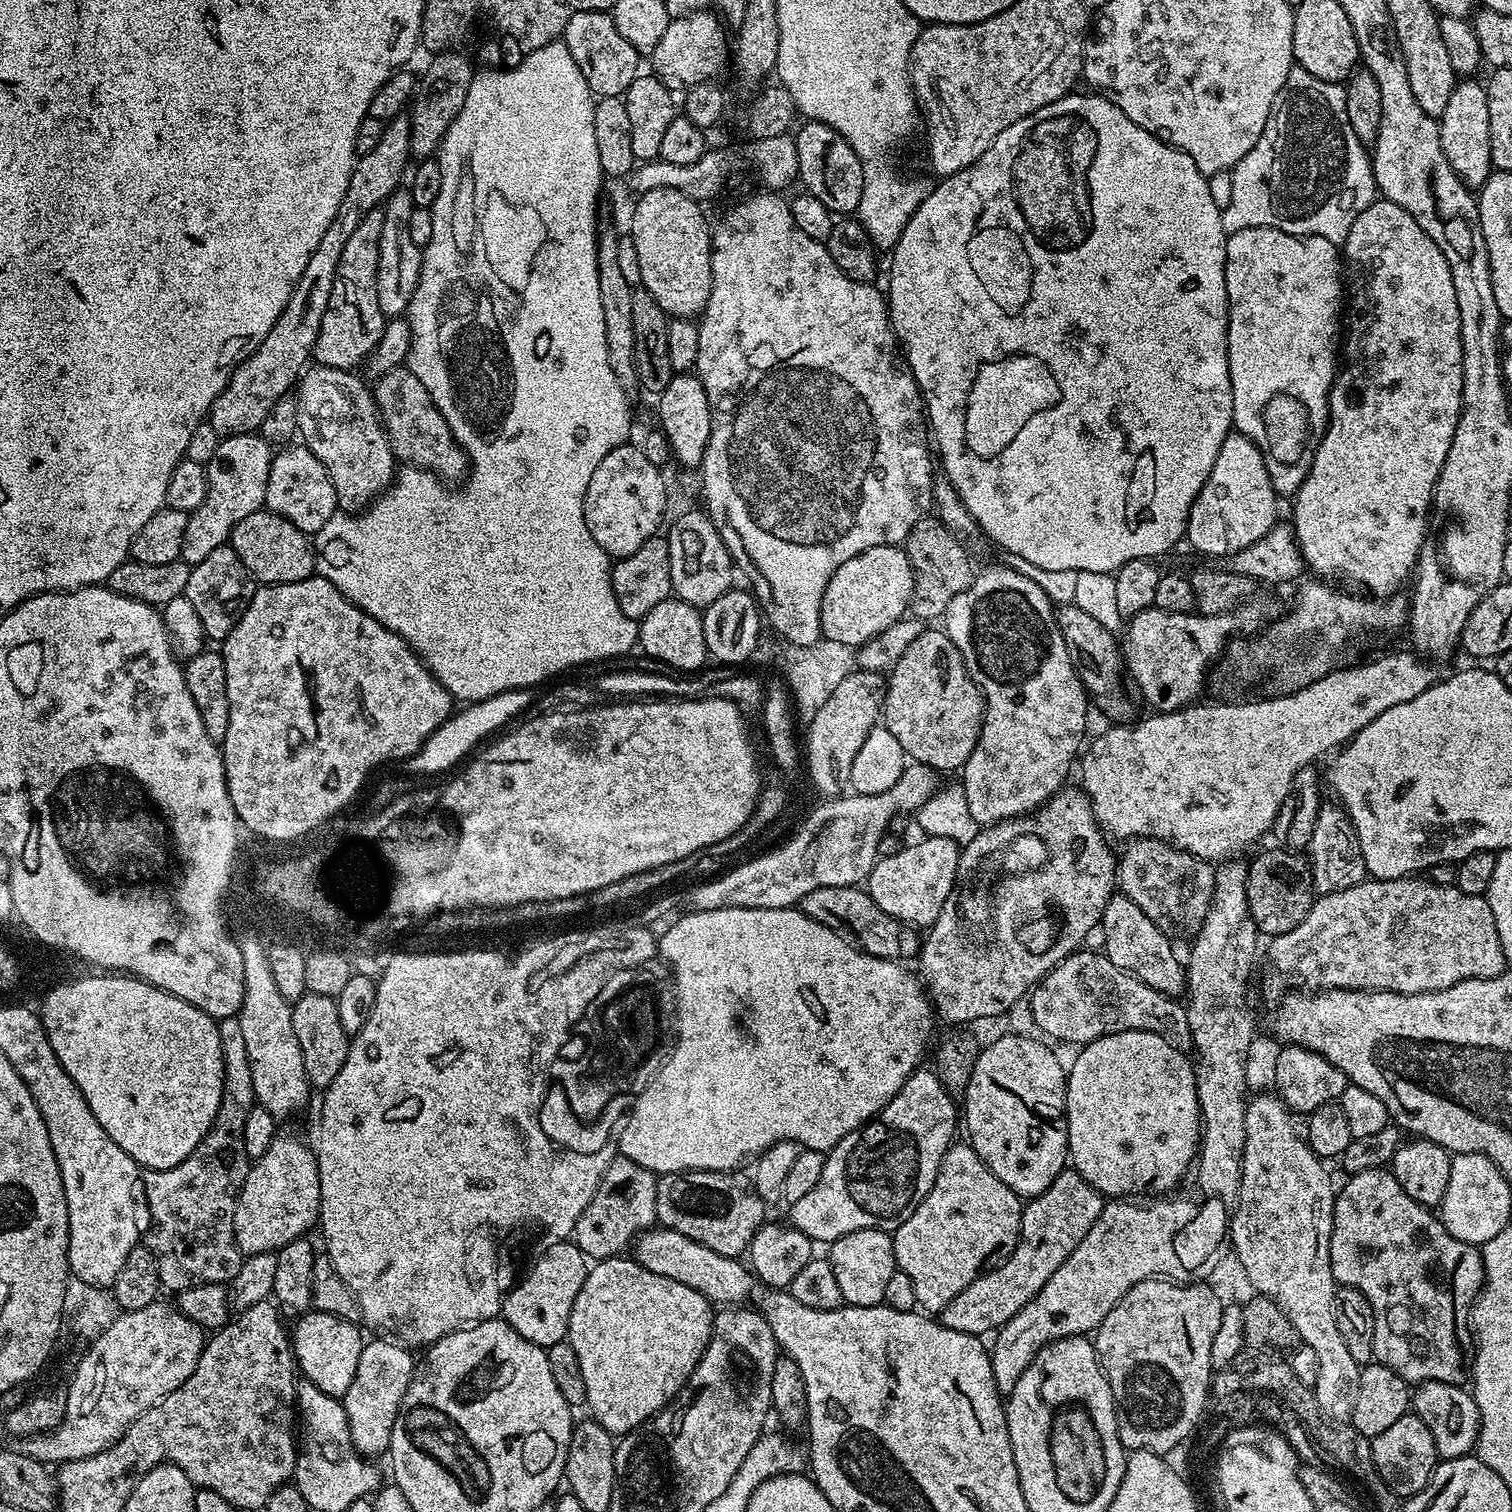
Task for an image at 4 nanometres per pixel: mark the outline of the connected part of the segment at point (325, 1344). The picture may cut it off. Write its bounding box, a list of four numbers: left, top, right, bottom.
[290,1310,365,1398]

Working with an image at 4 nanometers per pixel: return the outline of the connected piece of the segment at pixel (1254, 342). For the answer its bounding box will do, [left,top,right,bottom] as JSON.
[1226,228,1342,497]

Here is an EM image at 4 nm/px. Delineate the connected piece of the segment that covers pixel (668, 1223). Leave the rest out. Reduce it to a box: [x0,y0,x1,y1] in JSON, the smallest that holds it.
[656,1172,766,1257]

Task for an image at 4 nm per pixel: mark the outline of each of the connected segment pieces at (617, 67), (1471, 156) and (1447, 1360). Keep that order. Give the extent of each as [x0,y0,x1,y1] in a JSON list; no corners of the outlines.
[[562,12,642,97],[1438,78,1494,190],[1330,1168,1484,1386]]

